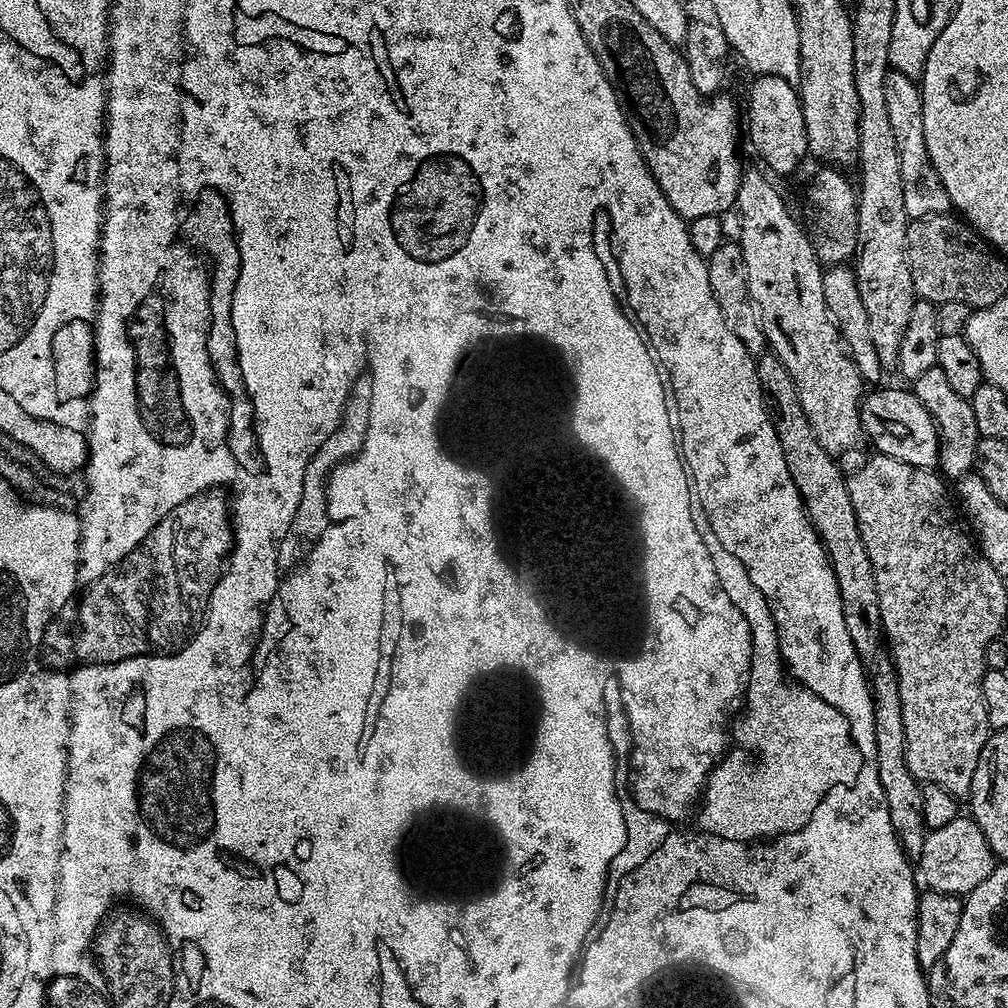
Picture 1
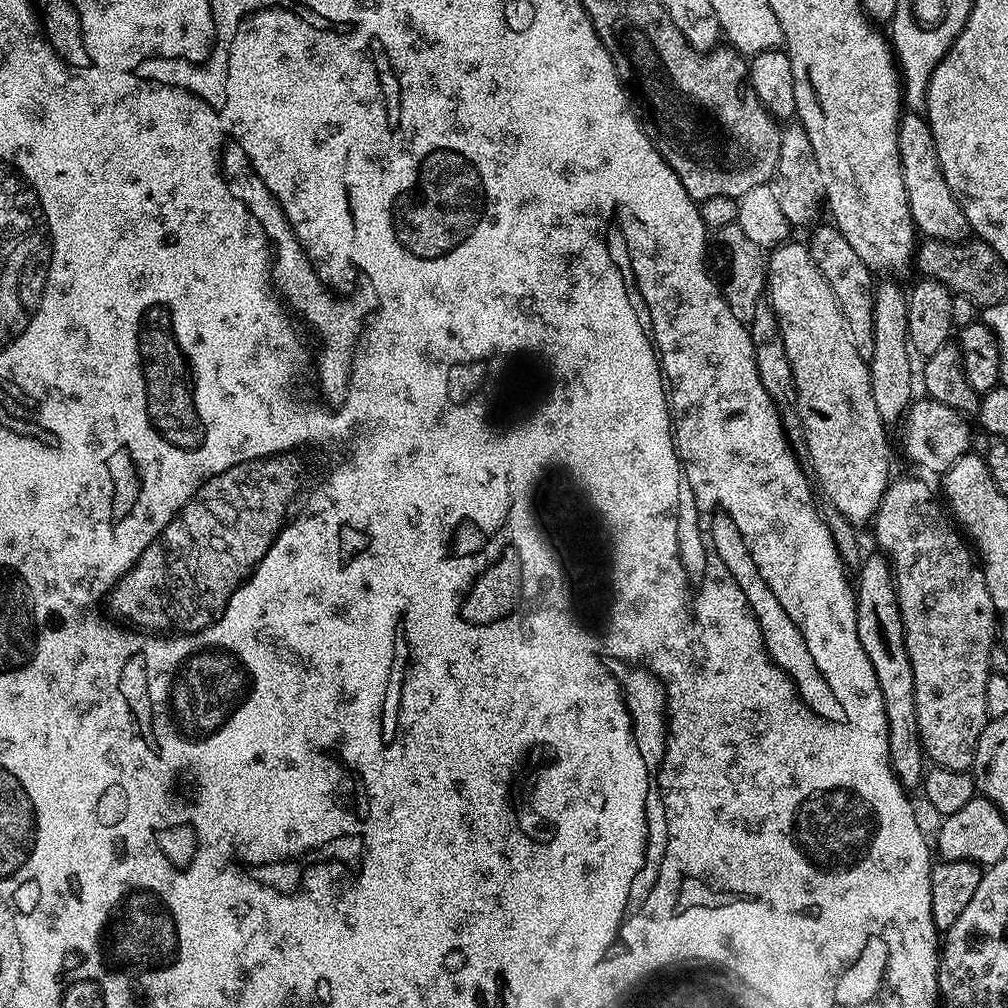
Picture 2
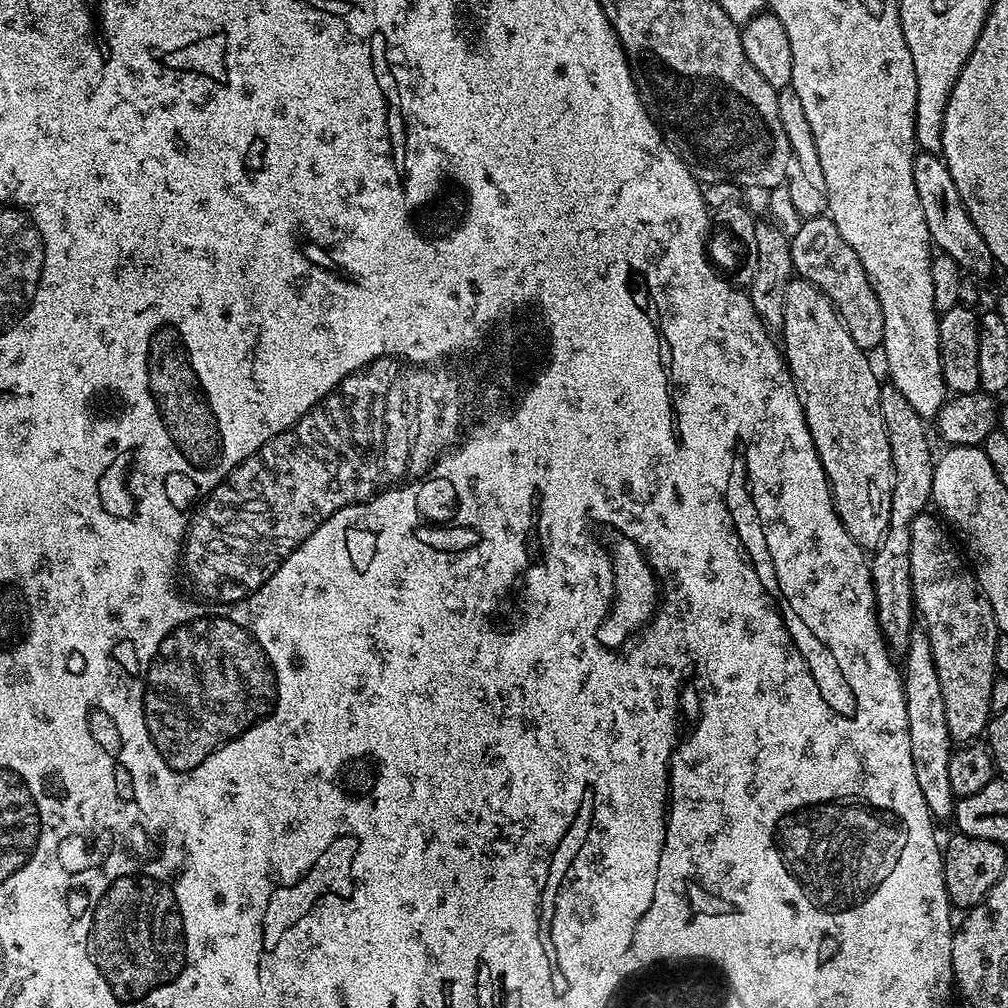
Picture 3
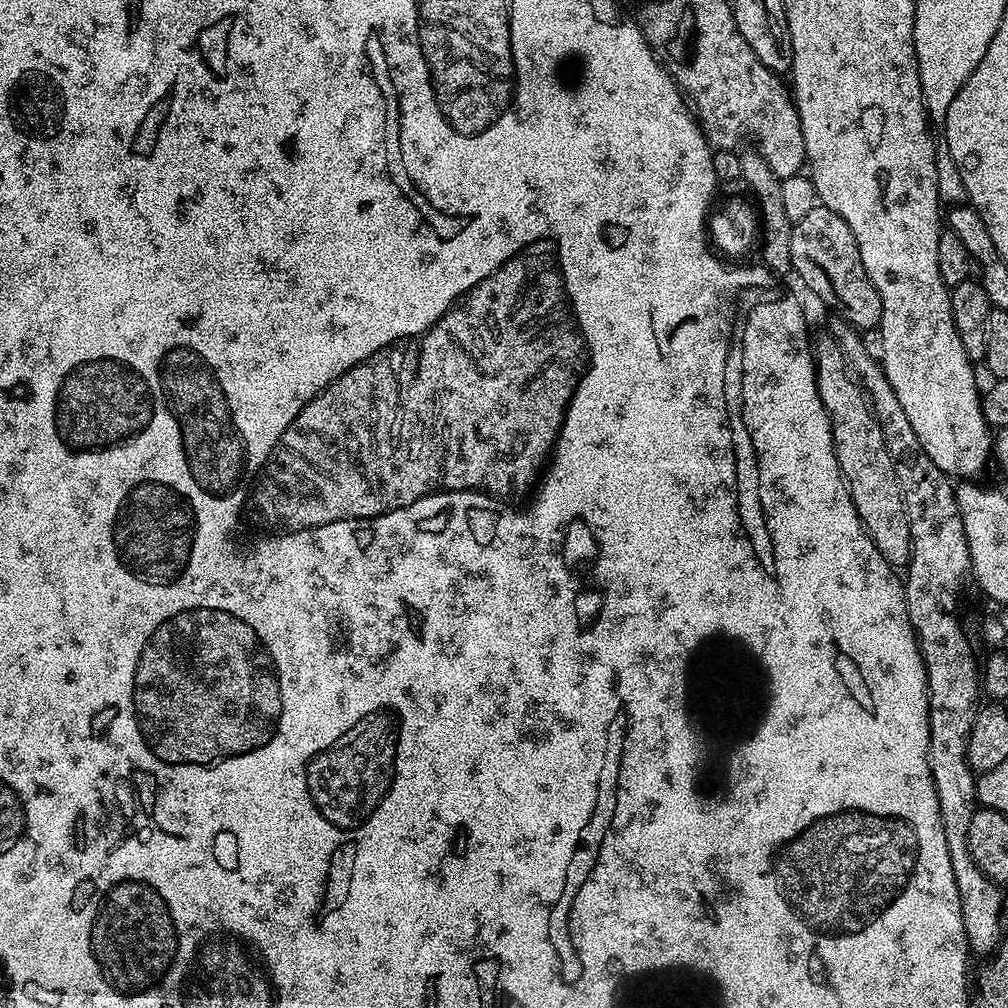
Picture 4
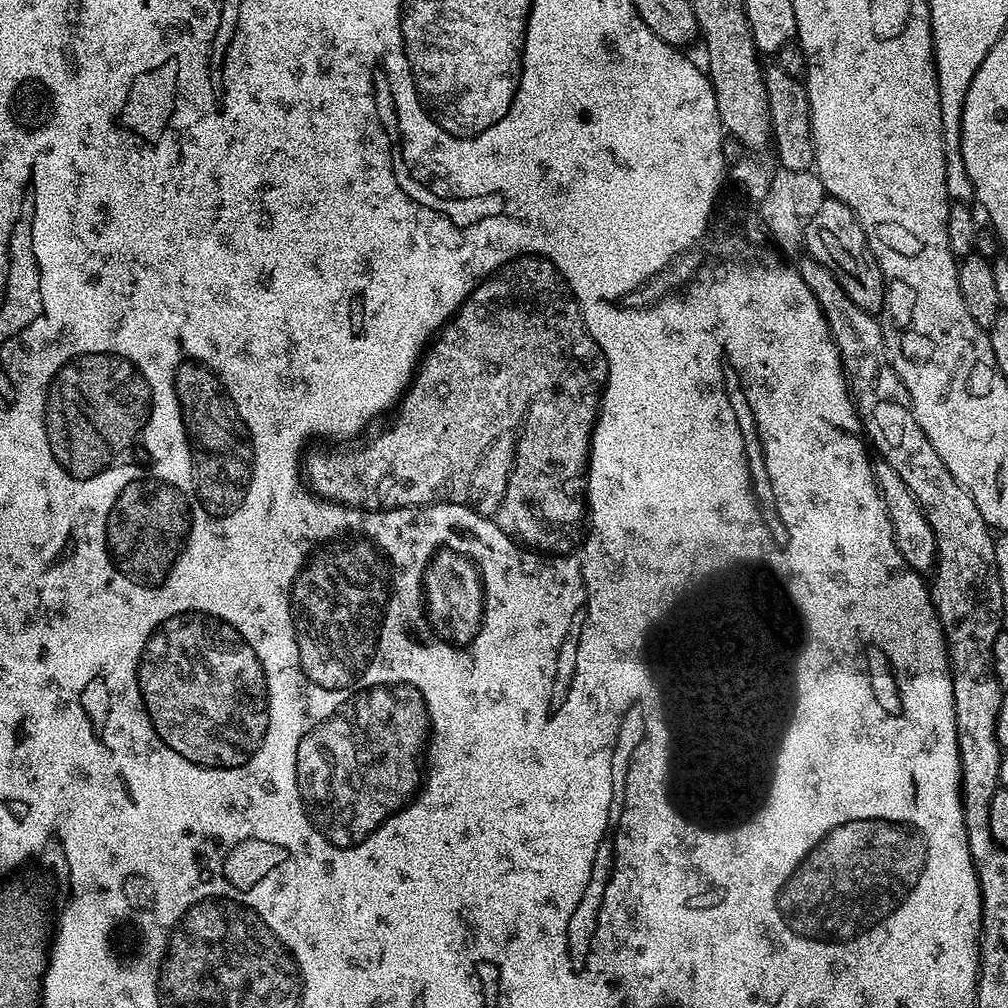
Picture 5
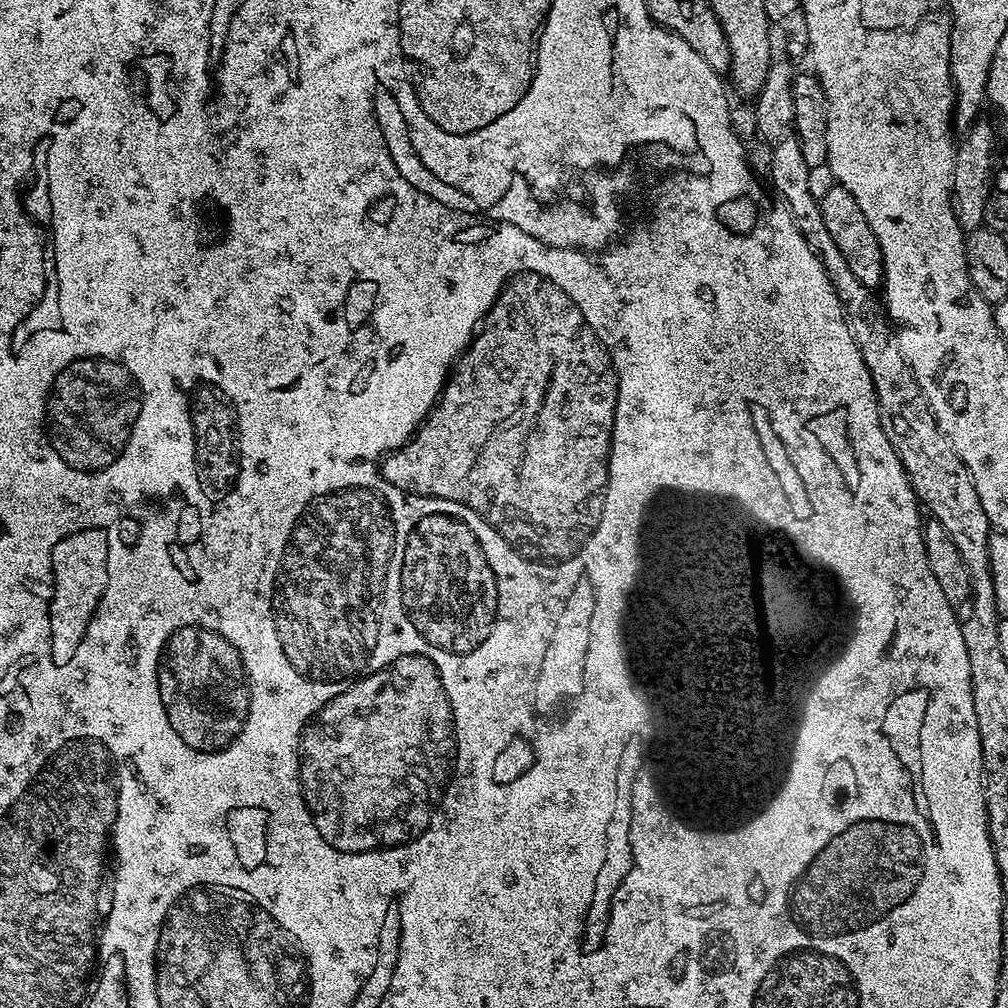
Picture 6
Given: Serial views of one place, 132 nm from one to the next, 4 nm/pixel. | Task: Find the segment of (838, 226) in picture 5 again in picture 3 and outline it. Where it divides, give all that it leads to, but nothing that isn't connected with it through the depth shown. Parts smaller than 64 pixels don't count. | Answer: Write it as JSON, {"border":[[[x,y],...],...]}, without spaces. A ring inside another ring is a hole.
{"border":[[[823,214],[805,219],[797,232],[790,236],[790,243],[795,275],[810,282],[815,288],[822,290],[826,298],[830,298],[850,338],[854,338],[860,348],[879,349],[884,343],[884,319],[878,294],[862,262],[858,262],[858,254],[854,254],[854,246],[850,246],[850,242],[846,242],[846,238],[838,234],[838,226],[834,226],[832,217]]]}

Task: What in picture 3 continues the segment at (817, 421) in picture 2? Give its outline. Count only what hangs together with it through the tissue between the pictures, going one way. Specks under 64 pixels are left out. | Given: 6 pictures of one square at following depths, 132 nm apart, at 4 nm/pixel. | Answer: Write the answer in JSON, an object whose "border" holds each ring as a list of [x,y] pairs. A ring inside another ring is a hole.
{"border":[[[794,278],[788,283],[786,290],[786,310],[784,311],[784,327],[782,329],[782,351],[788,369],[792,372],[792,378],[798,385],[800,400],[804,404],[804,413],[806,414],[806,422],[810,430],[810,438],[814,442],[814,446],[818,450],[818,458],[822,462],[822,470],[828,479],[828,485],[832,487],[832,501],[836,507],[838,518],[842,522],[842,526],[846,526],[846,534],[850,534],[850,538],[854,538],[854,542],[859,548],[865,550],[875,550],[879,544],[884,541],[886,530],[890,526],[890,502],[894,494],[894,466],[890,458],[890,442],[886,438],[886,422],[882,422],[882,406],[880,405],[880,386],[881,377],[876,377],[876,372],[872,369],[872,364],[868,361],[869,353],[858,346],[858,342],[854,342],[854,338],[850,338],[850,334],[846,330],[846,326],[840,320],[840,315],[834,310],[834,306],[830,302],[830,298],[826,298],[826,294],[822,294],[822,290],[818,290],[810,282]]]}

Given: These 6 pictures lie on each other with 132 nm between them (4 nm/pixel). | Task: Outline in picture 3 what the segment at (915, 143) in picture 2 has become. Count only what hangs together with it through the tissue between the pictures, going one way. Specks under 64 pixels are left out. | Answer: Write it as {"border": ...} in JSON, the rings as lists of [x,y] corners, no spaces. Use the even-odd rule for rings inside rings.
{"border":[[[917,151],[914,158],[914,190],[918,190],[918,202],[922,202],[926,230],[930,230],[933,245],[943,255],[954,258],[960,269],[976,278],[997,271],[998,265],[990,254],[990,246],[986,246],[982,234],[978,234],[978,226],[974,226],[966,210],[962,194],[958,194],[958,186],[954,186],[954,178],[950,178],[950,170],[937,153]]]}

